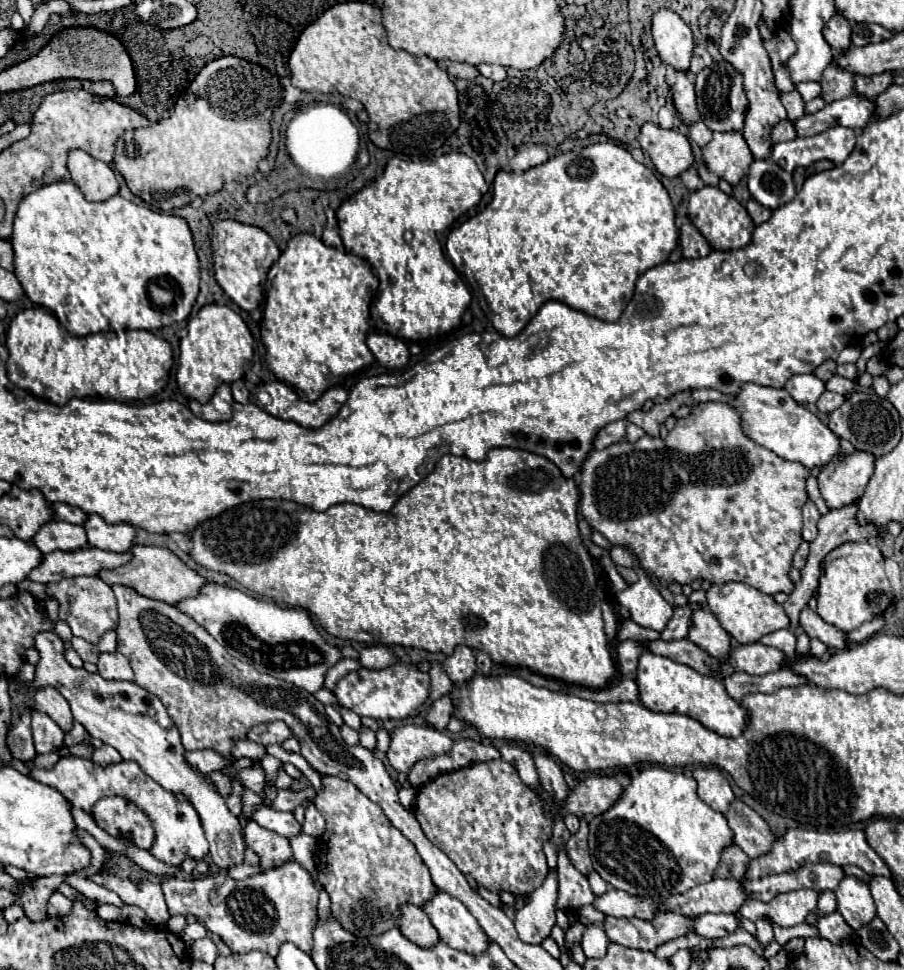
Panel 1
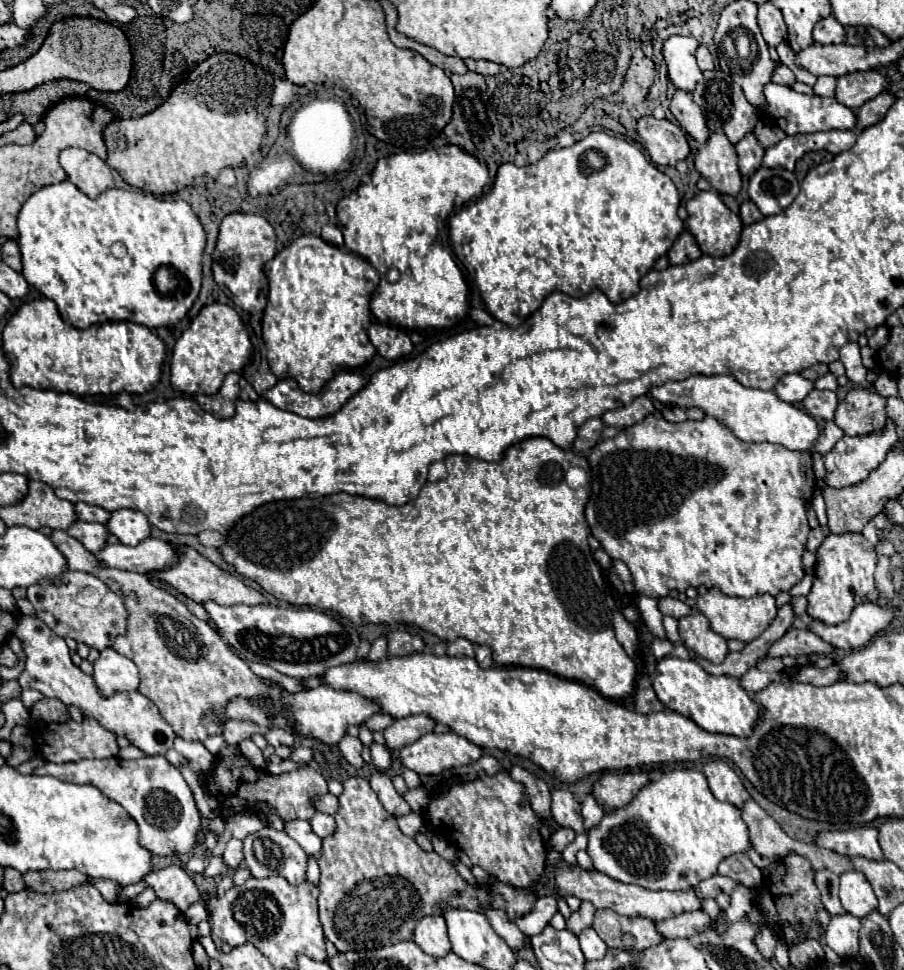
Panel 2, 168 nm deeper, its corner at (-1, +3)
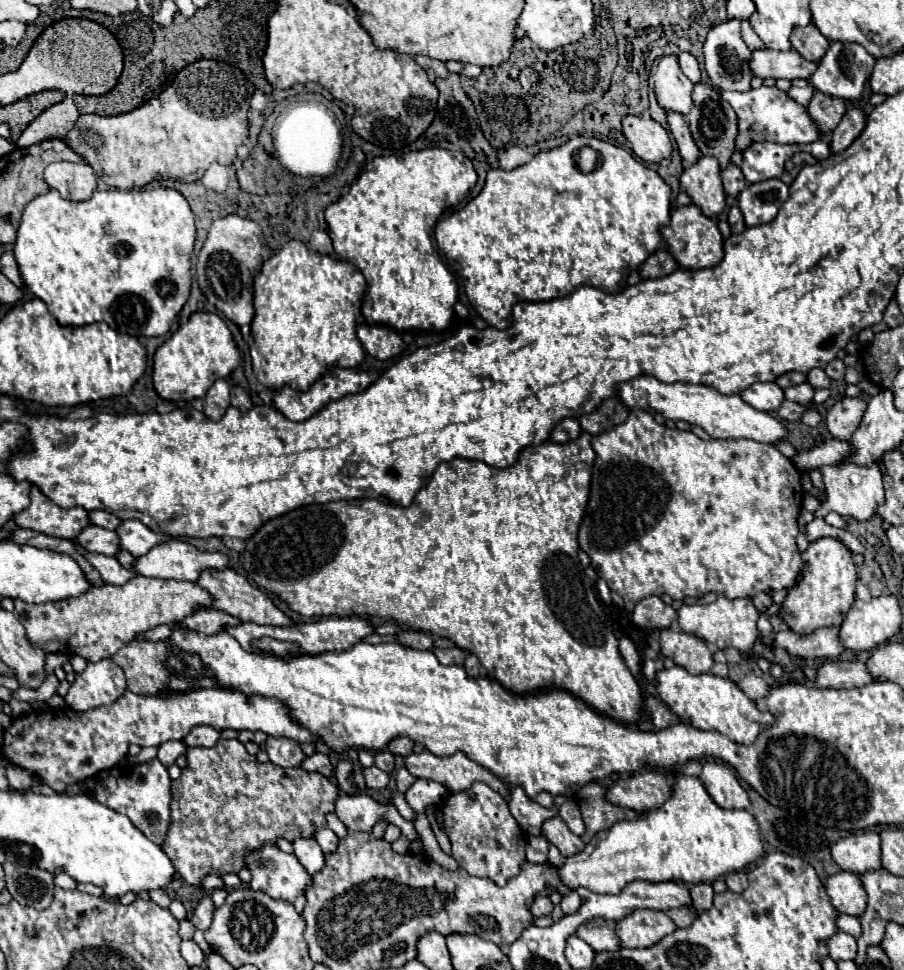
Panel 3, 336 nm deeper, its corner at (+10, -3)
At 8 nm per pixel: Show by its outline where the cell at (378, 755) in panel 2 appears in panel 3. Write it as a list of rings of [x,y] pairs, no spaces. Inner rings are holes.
[[[371,766],[371,768],[365,768],[363,770],[363,776],[365,776],[365,782],[367,782],[367,786],[369,788],[373,788],[373,790],[383,790],[387,784],[389,784],[389,774],[387,772],[383,772],[383,770],[379,770],[377,766]]]

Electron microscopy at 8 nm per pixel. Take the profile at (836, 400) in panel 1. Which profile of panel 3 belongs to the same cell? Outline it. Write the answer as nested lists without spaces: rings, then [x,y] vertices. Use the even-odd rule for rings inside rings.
[[[785,400],[785,402],[777,408],[777,416],[779,416],[781,420],[789,420],[789,422],[793,422],[793,420],[799,420],[799,418],[801,418],[801,414],[803,414],[805,408],[807,408],[807,406],[803,406],[803,404]]]

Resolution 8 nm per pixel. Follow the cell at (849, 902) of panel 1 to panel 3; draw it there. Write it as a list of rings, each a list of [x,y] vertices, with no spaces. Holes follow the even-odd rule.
[[[841,870],[827,878],[825,888],[837,912],[847,916],[861,916],[865,912],[867,892],[857,874]]]

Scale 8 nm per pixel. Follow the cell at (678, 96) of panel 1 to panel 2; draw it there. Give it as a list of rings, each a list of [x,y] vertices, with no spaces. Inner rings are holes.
[[[676,90],[672,100],[670,100],[670,112],[676,116],[678,124],[700,144],[704,144],[708,140],[708,128],[706,128],[706,120],[700,112],[700,108],[696,106],[696,102],[692,100],[692,94],[688,94],[686,90]]]

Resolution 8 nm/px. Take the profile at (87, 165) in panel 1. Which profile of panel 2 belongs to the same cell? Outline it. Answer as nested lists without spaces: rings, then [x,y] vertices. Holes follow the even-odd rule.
[[[66,148],[60,152],[60,164],[68,180],[78,186],[88,198],[96,198],[108,188],[114,188],[112,170],[104,160],[84,148]]]

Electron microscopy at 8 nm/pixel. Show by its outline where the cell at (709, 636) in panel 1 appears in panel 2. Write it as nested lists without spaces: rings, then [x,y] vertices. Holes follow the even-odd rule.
[[[692,612],[690,616],[680,618],[678,630],[680,630],[680,638],[684,640],[686,648],[692,648],[698,656],[714,664],[724,662],[728,654],[728,644],[720,634],[716,634],[710,628],[710,622],[704,614]]]

